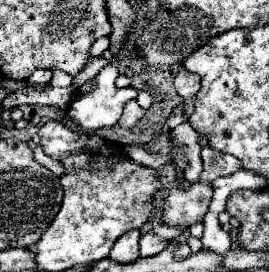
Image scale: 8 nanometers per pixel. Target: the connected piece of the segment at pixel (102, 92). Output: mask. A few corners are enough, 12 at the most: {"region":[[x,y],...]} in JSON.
{"region":[[107,65],[97,89],[77,95],[67,115],[81,129],[113,127],[137,89],[115,85],[119,71]]}

